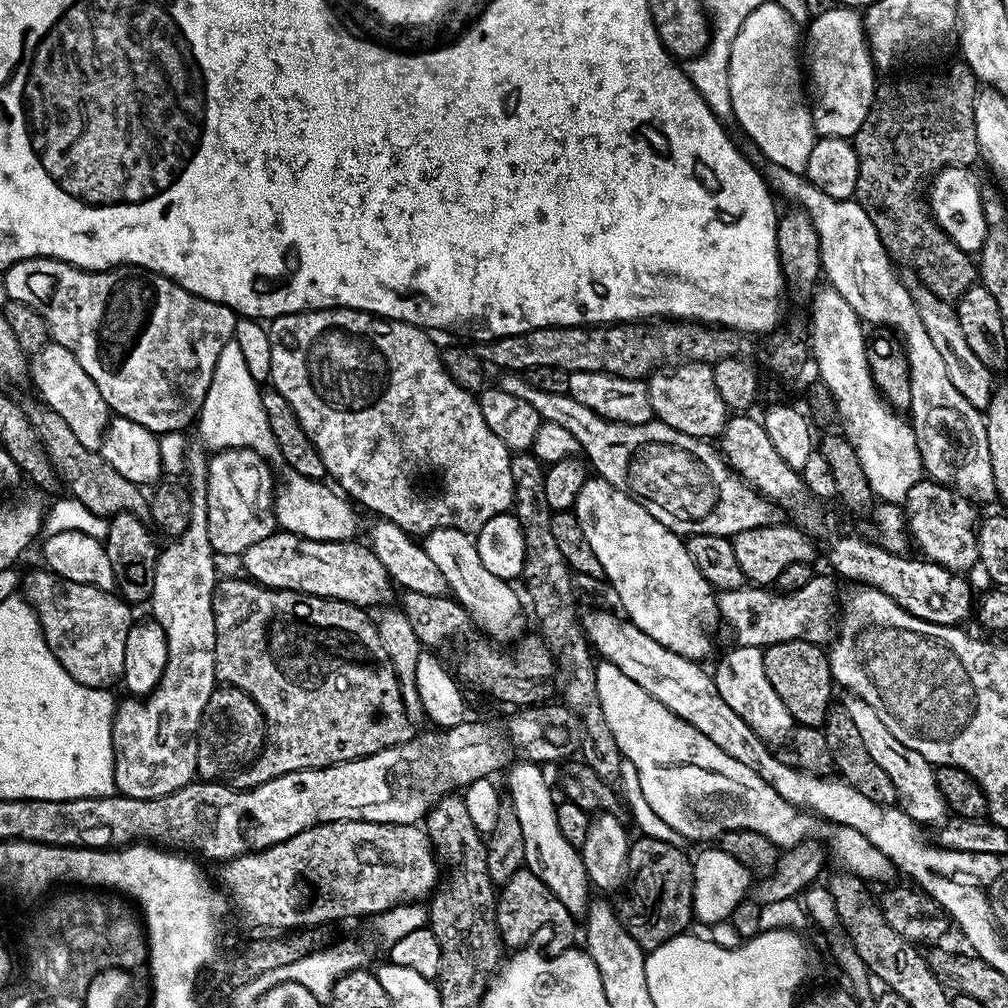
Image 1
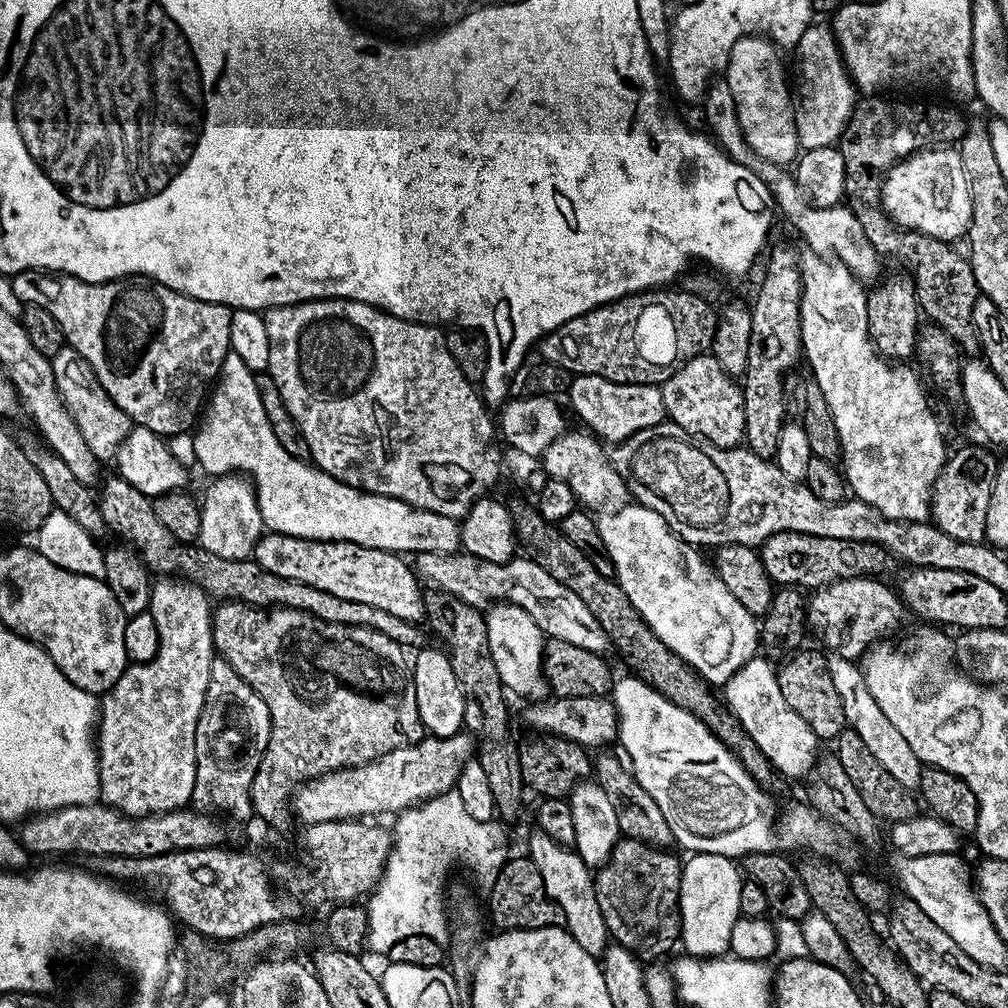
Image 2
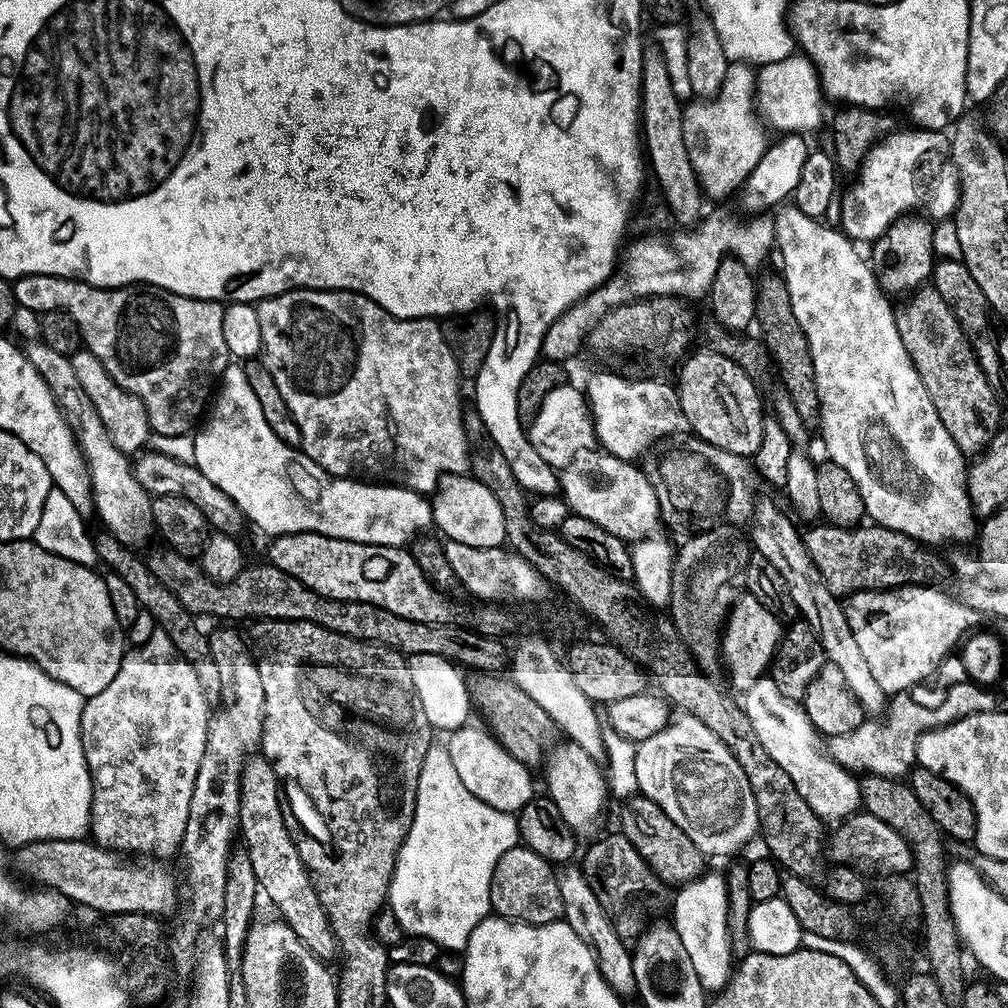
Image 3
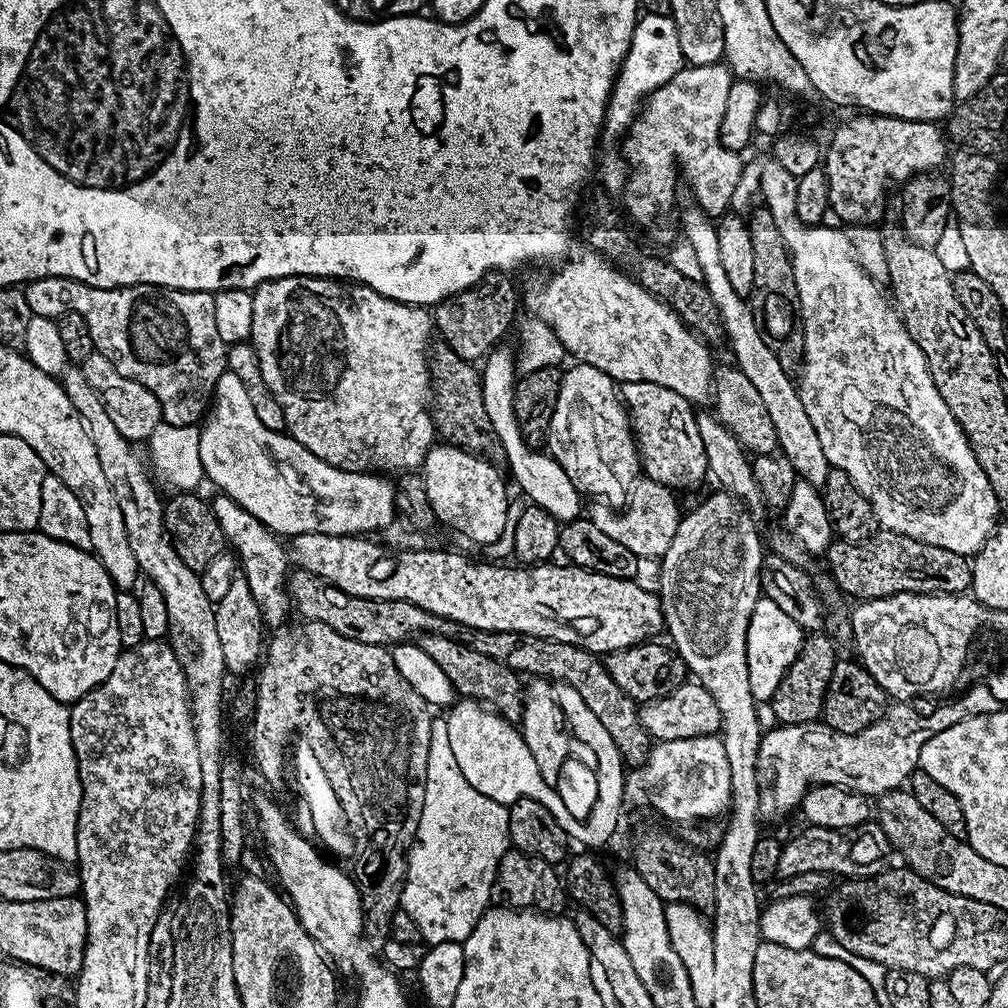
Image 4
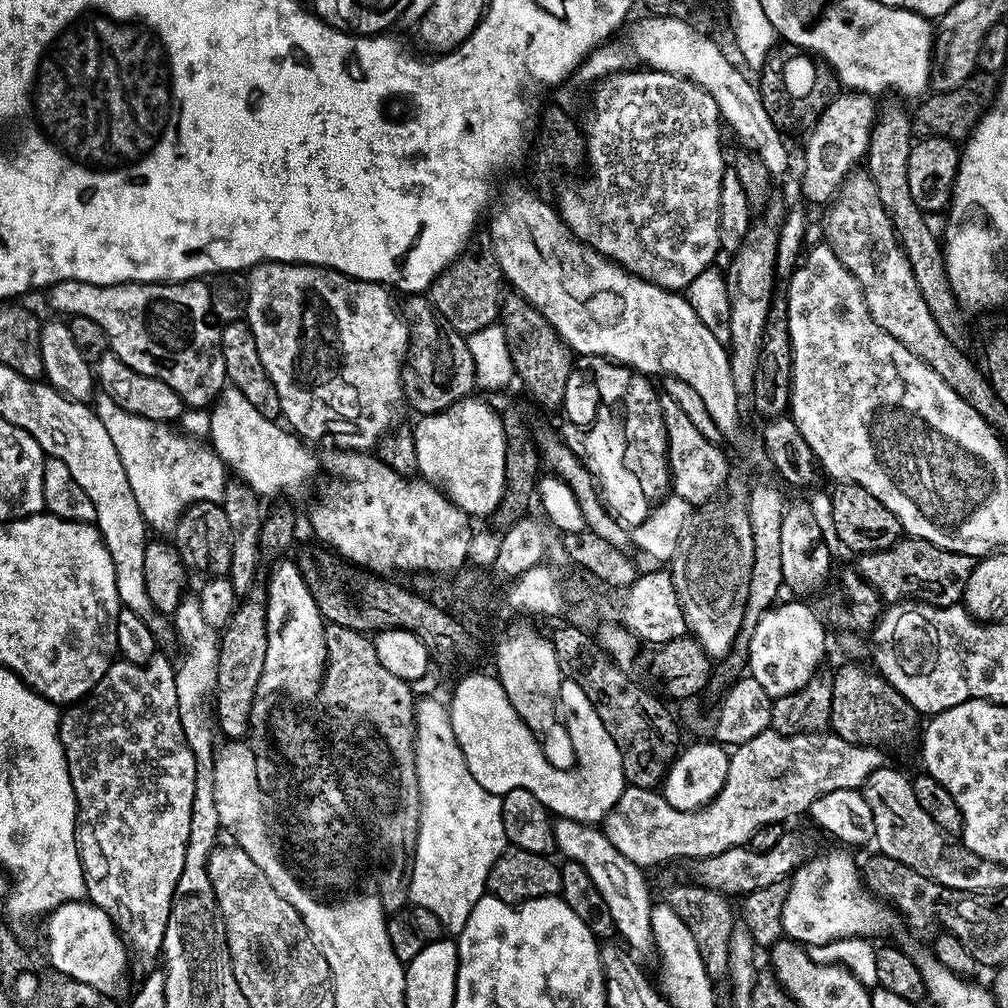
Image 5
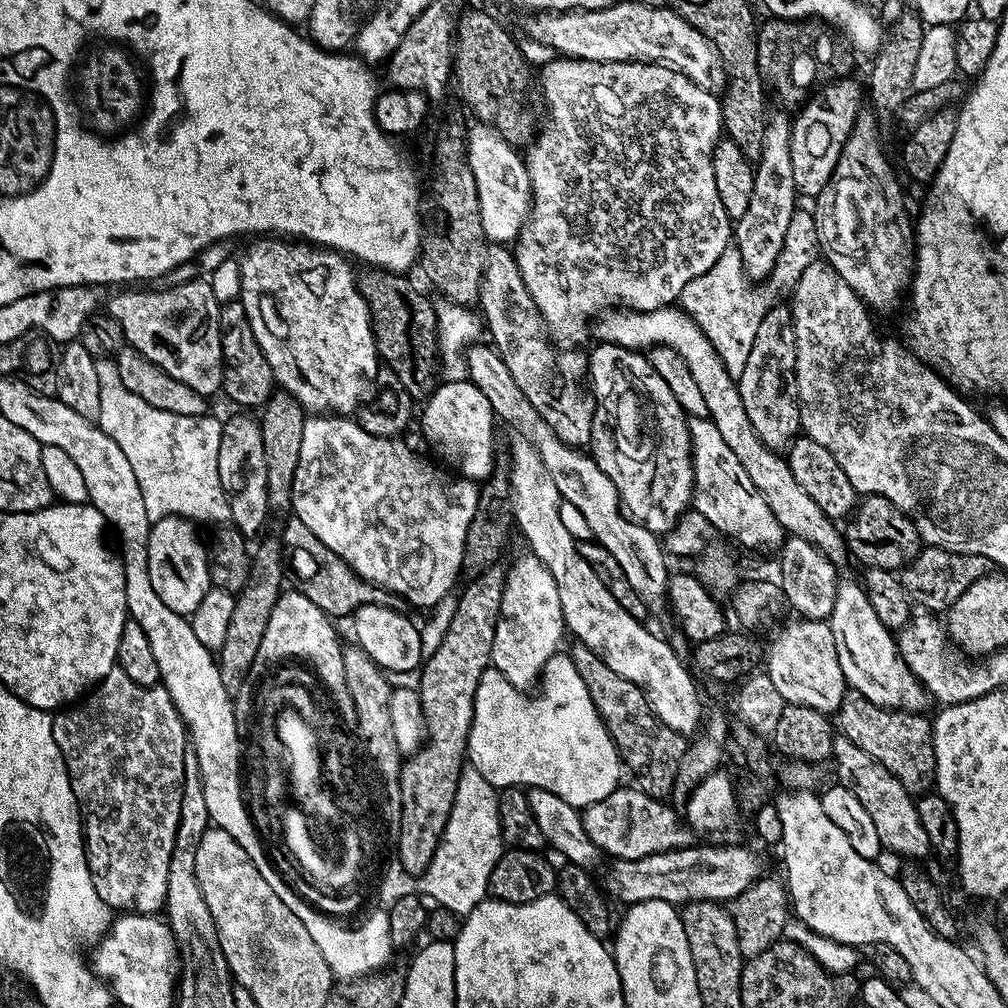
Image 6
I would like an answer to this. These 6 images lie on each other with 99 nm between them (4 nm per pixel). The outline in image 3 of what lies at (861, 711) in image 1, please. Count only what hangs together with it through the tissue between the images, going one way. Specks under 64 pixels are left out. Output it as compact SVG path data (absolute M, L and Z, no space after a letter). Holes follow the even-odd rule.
M762 499L757 503L751 528L750 540L755 551L766 558L785 580L787 599L800 611L797 613L802 619L818 634L827 663L842 670L842 678L846 678L846 686L850 686L854 698L858 698L864 713L872 718L879 717L885 711L886 693L882 690L882 686L878 686L874 673L870 671L870 665L866 663L862 649L858 647L858 642L854 638L854 630L850 630L841 597L833 594L826 586L822 574L818 574L804 545L801 529L796 529L792 525L791 518L783 516L772 501Z

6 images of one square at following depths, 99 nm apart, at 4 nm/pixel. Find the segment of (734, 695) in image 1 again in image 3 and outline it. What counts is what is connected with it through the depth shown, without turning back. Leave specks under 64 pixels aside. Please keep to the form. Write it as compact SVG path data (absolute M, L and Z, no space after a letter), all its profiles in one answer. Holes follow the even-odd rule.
M770 678L755 680L750 687L743 689L742 696L744 713L746 718L750 718L750 726L754 726L754 734L758 734L758 742L762 742L762 746L766 746L766 754L770 754L770 758L774 758L774 762L778 762L778 766L782 766L782 770L790 774L790 782L794 782L798 794L806 798L806 806L810 806L810 810L814 810L814 814L825 822L843 822L849 816L857 815L862 808L860 781L851 771L831 759L822 747L821 735L810 722L803 707L797 701L786 698L786 694L782 694Z

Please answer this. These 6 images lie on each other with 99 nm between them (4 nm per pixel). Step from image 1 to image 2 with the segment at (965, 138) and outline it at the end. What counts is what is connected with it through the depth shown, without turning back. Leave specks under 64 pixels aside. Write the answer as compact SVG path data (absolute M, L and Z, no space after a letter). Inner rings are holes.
M880 94L861 99L839 138L838 147L845 163L843 199L846 207L856 215L858 222L862 222L866 238L870 238L880 257L888 259L889 256L904 264L903 271L912 277L916 287L919 311L923 315L925 312L931 323L943 325L944 316L970 318L974 314L974 302L982 295L976 285L972 261L963 251L955 252L949 241L895 227L880 205L882 174L921 148L959 142L964 136L966 116L944 104L911 104L908 100L884 99L888 98Z

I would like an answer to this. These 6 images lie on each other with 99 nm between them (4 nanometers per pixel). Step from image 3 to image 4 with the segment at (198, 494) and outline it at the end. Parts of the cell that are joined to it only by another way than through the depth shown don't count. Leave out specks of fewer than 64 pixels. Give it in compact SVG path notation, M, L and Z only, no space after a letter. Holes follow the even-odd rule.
M216 494L216 497L211 497L210 503L218 518L218 526L222 526L224 539L238 559L239 569L250 586L250 594L254 594L262 610L265 625L287 625L284 623L288 620L288 612L293 611L293 606L292 597L288 595L286 587L290 575L290 561L285 541L228 496Z

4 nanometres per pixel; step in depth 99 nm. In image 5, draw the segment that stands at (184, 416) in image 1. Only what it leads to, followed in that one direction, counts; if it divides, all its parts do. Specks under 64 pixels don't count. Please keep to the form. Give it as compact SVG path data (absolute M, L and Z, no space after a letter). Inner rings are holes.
M203 279L158 284L87 284L63 280L51 285L46 295L49 306L56 311L53 313L68 312L69 317L94 318L94 322L106 330L111 355L122 358L130 370L166 382L189 409L207 409L226 387L220 328L212 312L211 292L211 287Z

